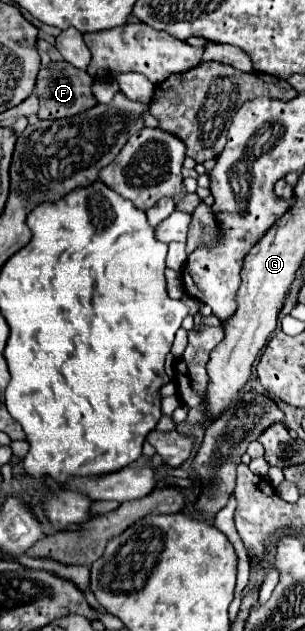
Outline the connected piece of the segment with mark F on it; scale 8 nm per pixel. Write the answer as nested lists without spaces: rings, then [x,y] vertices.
[[[59,61],[49,67],[41,67],[37,85],[35,85],[39,101],[41,101],[41,107],[37,113],[39,119],[63,119],[63,117],[71,117],[75,113],[83,113],[83,111],[95,107],[97,99],[93,95],[91,87],[93,87],[91,77],[83,69],[75,69],[67,61]]]

